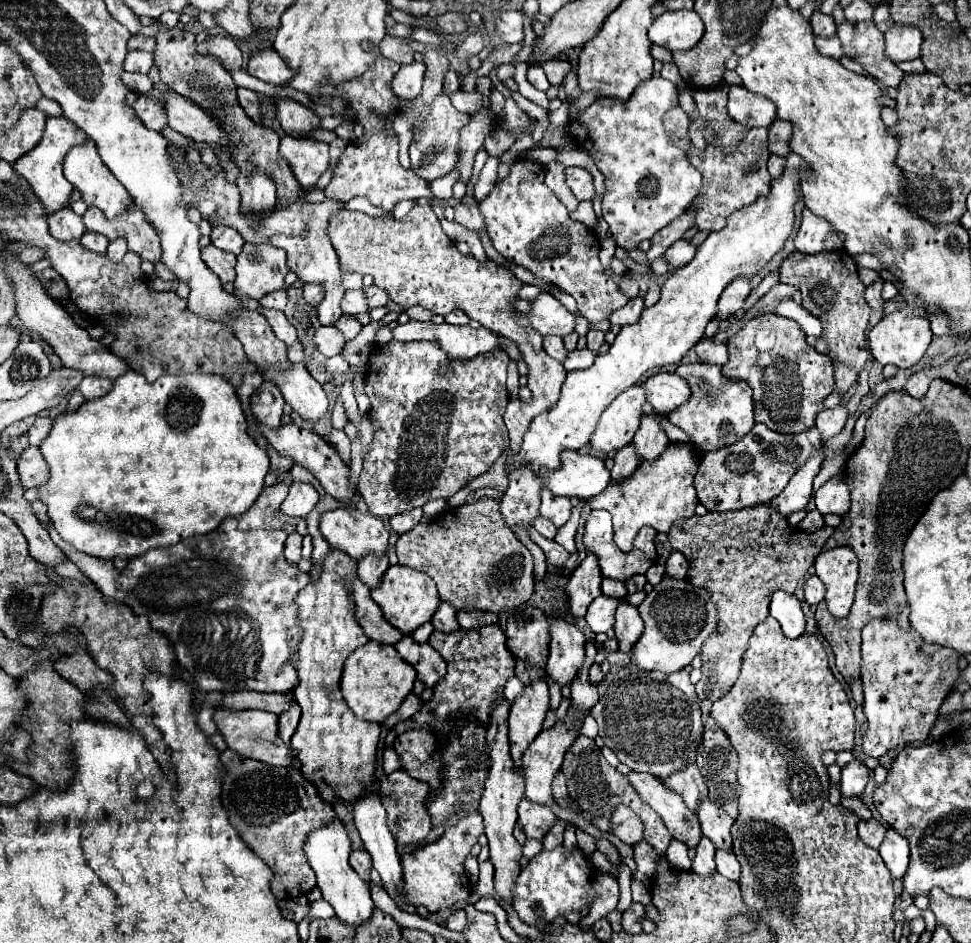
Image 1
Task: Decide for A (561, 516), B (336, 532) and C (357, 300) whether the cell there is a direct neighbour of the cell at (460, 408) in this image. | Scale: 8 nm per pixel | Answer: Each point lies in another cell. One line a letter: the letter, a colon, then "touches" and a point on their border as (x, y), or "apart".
A: apart
B: touches (374, 514)
C: apart

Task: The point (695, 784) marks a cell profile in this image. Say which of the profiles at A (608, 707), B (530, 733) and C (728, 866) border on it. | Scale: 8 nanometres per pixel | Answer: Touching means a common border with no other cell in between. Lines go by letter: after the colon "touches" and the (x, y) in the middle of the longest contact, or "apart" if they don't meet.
A: touches (678, 770)
B: apart
C: apart

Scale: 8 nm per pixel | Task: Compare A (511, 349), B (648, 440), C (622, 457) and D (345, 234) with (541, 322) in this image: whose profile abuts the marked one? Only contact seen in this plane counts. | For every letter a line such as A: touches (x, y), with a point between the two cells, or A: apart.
A: apart
B: apart
C: apart
D: touches (531, 326)

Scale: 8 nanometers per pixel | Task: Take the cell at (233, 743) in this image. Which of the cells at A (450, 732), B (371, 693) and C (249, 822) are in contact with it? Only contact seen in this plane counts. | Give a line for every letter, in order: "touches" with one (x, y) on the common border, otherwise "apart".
A: apart
B: apart
C: touches (257, 760)

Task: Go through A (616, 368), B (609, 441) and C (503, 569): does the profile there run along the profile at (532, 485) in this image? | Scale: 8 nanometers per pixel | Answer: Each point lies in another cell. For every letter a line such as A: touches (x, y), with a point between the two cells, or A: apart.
A: touches (527, 467)
B: apart
C: touches (503, 516)

